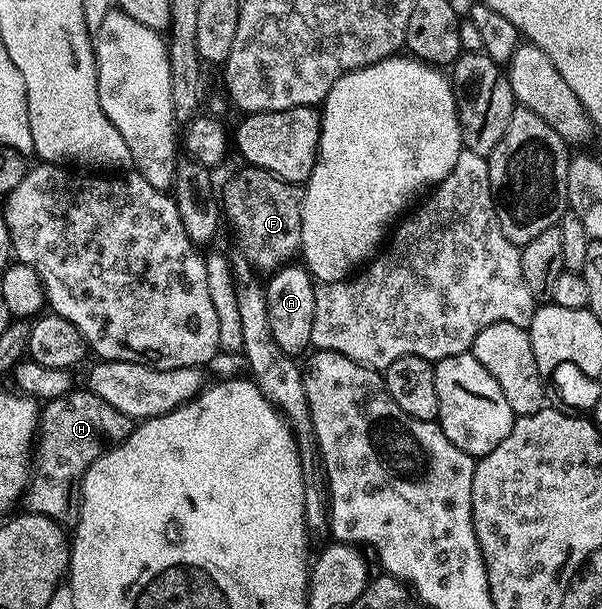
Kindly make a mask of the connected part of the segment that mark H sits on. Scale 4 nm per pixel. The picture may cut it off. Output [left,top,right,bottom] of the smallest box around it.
[23,389,131,525]

